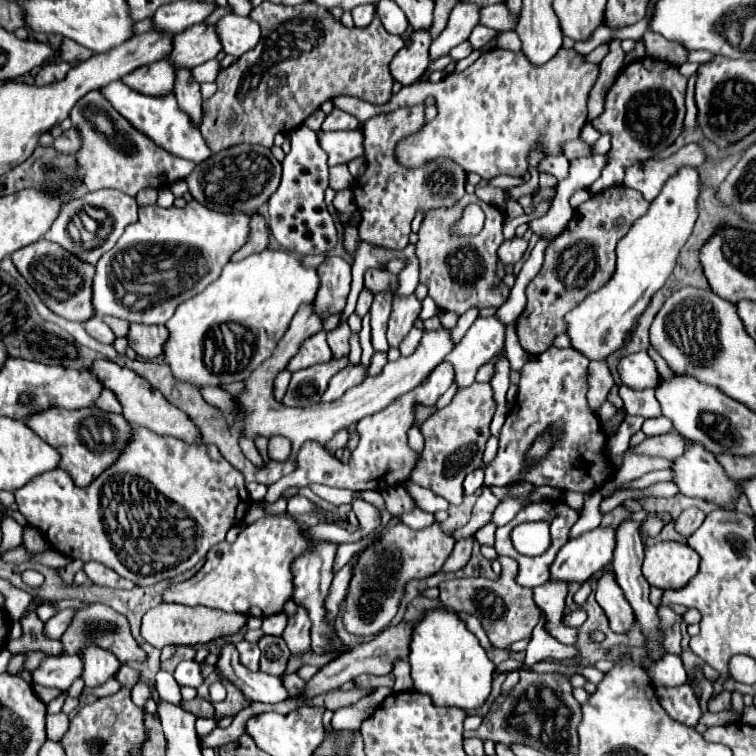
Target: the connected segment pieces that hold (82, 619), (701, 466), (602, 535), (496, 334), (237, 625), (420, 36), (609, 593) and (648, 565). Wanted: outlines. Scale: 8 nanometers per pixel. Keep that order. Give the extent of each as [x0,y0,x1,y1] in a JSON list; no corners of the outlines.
[[60,603,148,663],[670,441,738,505],[550,527,614,583],[446,317,506,387],[142,603,246,649],[390,29,432,85],[596,573,636,633],[642,541,700,591]]

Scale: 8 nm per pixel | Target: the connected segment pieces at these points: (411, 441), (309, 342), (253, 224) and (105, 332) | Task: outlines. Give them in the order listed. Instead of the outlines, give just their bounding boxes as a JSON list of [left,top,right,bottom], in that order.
[[408,425,424,452],[286,331,332,373],[232,213,268,261],[84,315,116,345]]

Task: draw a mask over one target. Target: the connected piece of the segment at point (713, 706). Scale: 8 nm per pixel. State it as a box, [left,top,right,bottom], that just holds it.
[708,691,730,711]

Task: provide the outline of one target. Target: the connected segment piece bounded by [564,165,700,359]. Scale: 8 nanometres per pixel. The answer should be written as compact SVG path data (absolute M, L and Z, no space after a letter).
M682 165L662 187L660 195L650 203L646 215L632 223L630 231L616 247L618 265L612 279L598 291L590 293L564 319L572 347L588 359L606 359L624 345L624 335L634 327L636 319L648 307L652 295L666 283L672 273L678 253L688 241L698 219L700 175L694 167Z

